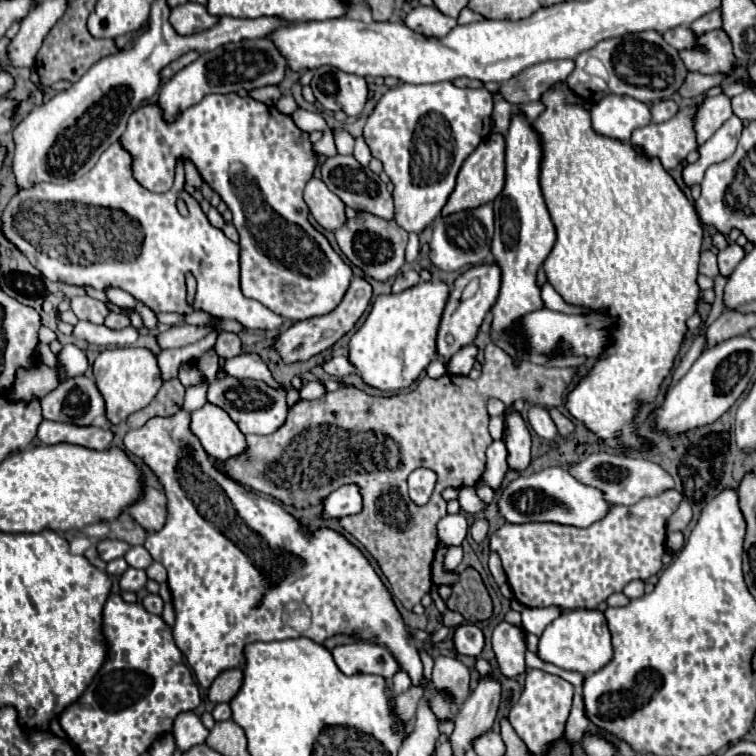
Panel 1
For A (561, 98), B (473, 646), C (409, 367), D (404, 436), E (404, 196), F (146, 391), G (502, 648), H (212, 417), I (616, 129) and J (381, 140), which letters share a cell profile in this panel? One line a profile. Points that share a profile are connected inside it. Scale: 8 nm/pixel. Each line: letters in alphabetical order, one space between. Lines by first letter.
A
B
C
D
E J
F
G
H
I

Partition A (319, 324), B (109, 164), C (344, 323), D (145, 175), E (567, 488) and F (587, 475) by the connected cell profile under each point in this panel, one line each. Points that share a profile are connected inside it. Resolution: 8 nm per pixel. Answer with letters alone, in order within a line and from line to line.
A C
B
D
E
F

